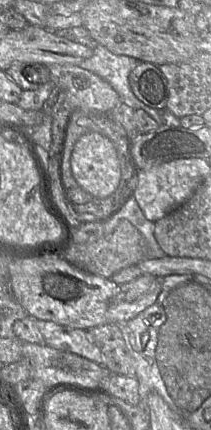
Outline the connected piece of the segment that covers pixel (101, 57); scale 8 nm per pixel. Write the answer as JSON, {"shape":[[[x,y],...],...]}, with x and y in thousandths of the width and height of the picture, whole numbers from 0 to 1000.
{"shape":[[[464,105],[441,114],[441,128],[403,137],[379,156],[512,191],[564,221],[578,242],[597,242],[635,256],[687,258],[763,293],[773,279],[749,256],[659,235],[611,195],[621,165],[668,144],[630,133],[536,126],[507,112]]]}

